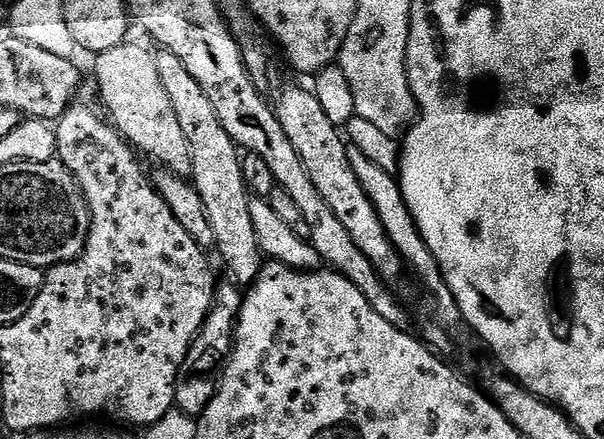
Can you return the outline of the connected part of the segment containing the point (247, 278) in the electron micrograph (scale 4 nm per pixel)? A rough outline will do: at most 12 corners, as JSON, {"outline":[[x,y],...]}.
{"outline":[[155,52],[231,282],[260,275],[242,155],[174,53]]}

